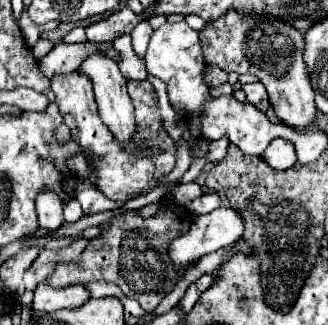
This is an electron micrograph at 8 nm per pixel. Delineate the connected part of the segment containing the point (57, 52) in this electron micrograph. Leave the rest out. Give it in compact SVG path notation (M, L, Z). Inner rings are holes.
M59 42L47 56L43 56L39 60L39 70L43 70L43 74L47 78L59 76L59 74L69 74L75 72L81 62L93 54L95 50L105 52L109 58L113 58L115 62L119 62L119 54L113 50L111 44L95 44L95 42L83 42L83 44L65 44Z

